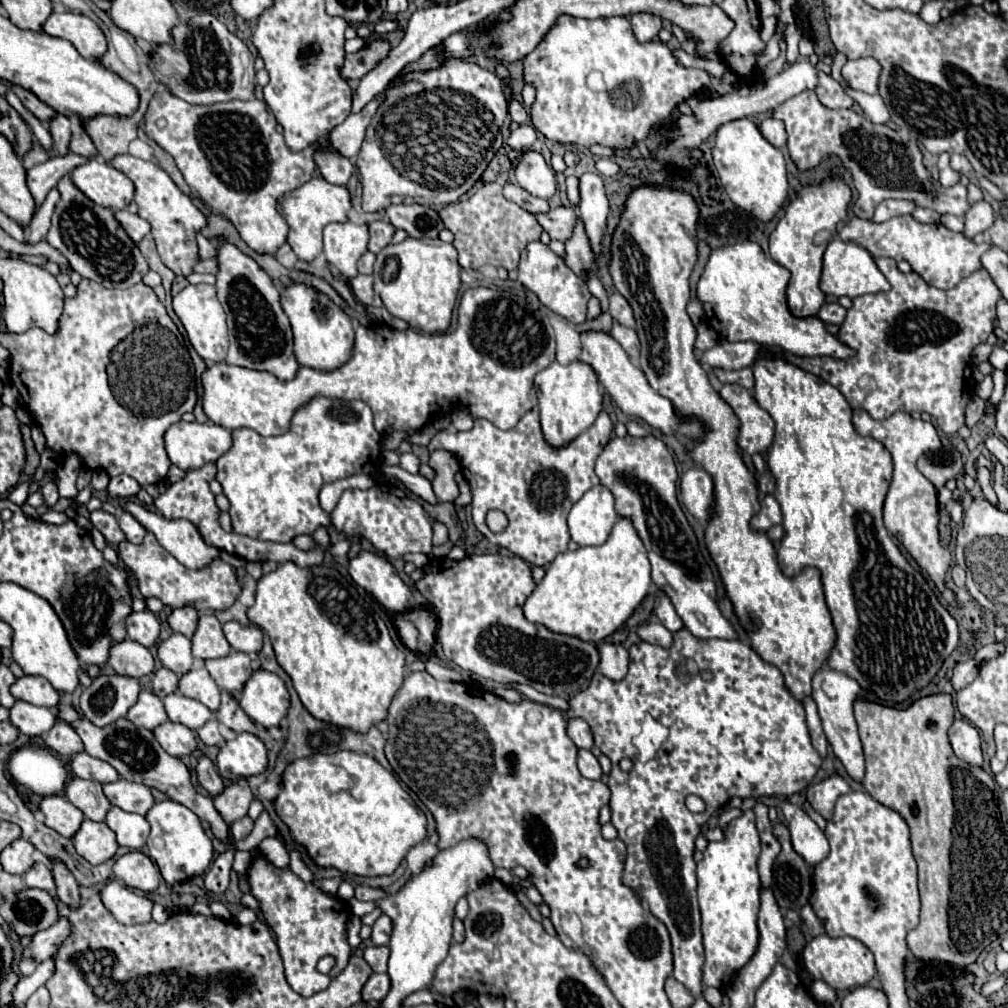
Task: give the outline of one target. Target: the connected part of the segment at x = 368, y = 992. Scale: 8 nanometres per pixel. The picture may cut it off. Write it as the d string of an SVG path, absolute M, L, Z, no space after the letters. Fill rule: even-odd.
M371 973L371 977L367 979L367 983L363 985L361 997L363 1001L381 1001L387 991L389 991L389 975L387 973Z

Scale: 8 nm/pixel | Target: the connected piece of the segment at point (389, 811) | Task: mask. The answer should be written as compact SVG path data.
M353 751L311 755L293 761L283 773L283 791L275 799L275 811L287 823L293 839L307 847L307 853L317 865L365 877L393 875L407 851L427 835L425 813L411 801L393 773L381 767L373 757Z

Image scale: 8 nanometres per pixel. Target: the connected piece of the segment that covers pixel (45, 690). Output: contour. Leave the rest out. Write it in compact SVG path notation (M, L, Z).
M25 675L17 679L17 683L11 687L11 693L15 699L27 701L31 705L41 705L41 707L55 707L59 705L61 695L51 687L51 683L43 677L33 677Z

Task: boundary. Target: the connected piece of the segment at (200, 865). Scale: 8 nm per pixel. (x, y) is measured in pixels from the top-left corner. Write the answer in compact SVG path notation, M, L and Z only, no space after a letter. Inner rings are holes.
M163 801L163 803L155 803L145 817L151 825L151 833L147 837L147 849L149 849L147 855L159 867L161 877L169 885L205 873L205 869L211 865L213 859L213 847L211 847L211 839L205 835L201 827L199 817L193 811L189 811L181 803Z

